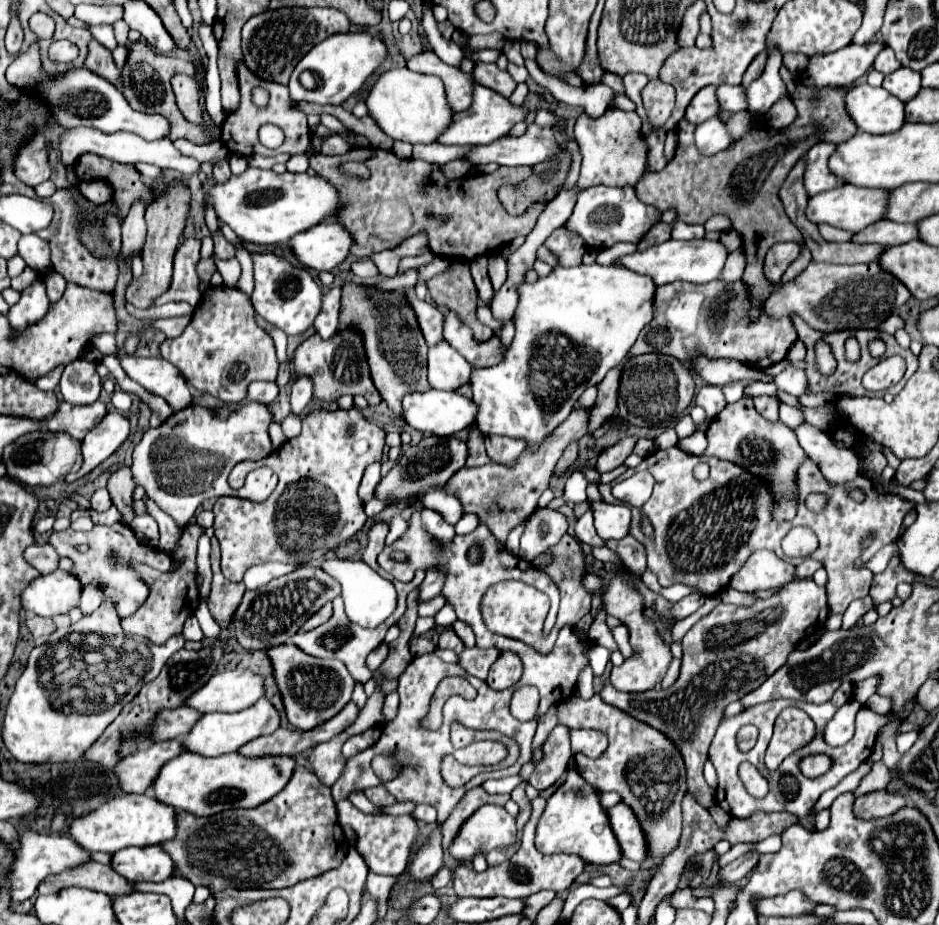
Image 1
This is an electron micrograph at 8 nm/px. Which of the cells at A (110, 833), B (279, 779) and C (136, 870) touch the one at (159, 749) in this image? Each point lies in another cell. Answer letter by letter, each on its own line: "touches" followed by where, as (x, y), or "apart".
A: touches (136, 793)
B: touches (163, 767)
C: apart

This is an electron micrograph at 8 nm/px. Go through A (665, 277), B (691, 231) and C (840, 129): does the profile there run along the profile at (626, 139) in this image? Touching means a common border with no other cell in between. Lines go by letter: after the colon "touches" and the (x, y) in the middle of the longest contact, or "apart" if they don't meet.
A: apart
B: apart
C: touches (641, 178)

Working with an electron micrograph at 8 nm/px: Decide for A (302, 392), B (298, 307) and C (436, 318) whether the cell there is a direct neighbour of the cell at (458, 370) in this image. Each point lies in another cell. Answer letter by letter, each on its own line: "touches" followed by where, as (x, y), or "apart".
A: apart
B: apart
C: touches (436, 344)

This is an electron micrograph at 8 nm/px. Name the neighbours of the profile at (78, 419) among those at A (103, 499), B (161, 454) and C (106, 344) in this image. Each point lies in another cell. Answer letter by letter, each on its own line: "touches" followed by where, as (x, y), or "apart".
A: apart
B: apart
C: apart

